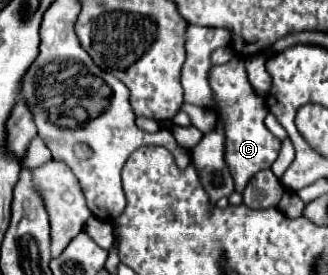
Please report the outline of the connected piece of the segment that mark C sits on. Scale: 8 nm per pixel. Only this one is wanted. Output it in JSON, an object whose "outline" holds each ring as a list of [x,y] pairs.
{"outline":[[[233,57],[229,63],[213,67],[209,81],[225,119],[225,135],[227,135],[225,157],[235,179],[235,191],[243,193],[245,185],[255,173],[259,173],[261,169],[269,169],[273,165],[273,161],[279,155],[281,141],[265,127],[267,105],[251,87],[245,71],[245,61],[241,57]]]}

